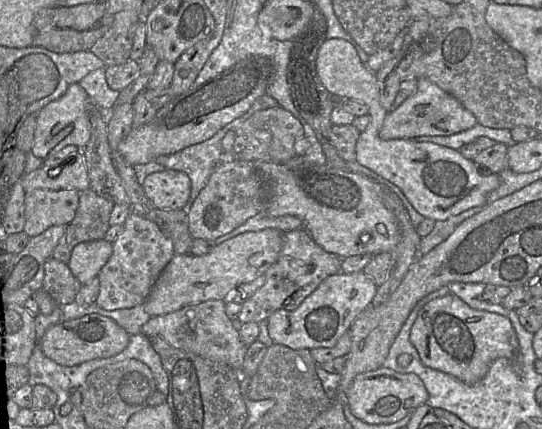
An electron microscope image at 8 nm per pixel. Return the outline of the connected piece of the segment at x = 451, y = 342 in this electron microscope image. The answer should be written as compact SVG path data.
M451 293L428 302L422 308L411 327L409 339L425 366L454 376L468 385L483 379L496 359L516 361L520 355L517 336L509 319L495 313L472 309Z

